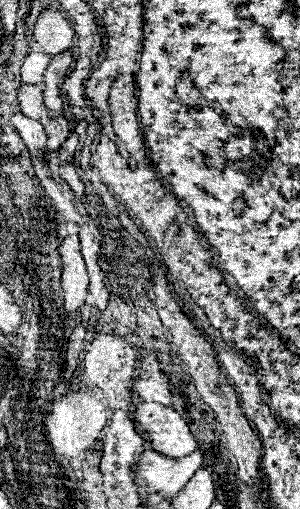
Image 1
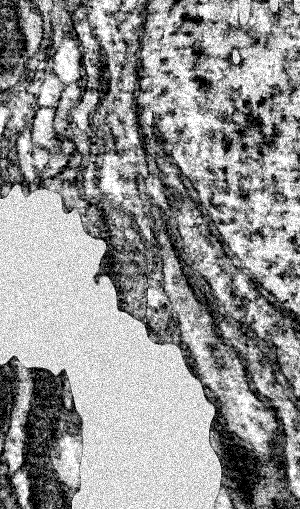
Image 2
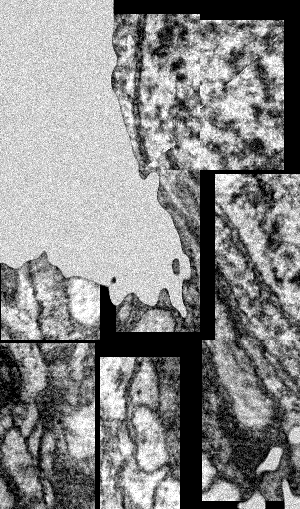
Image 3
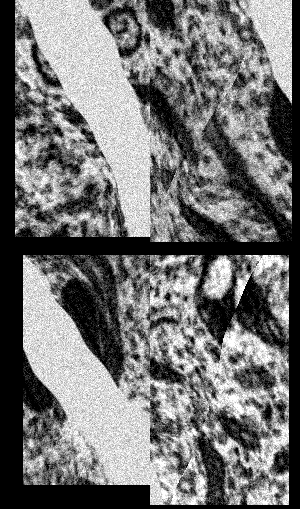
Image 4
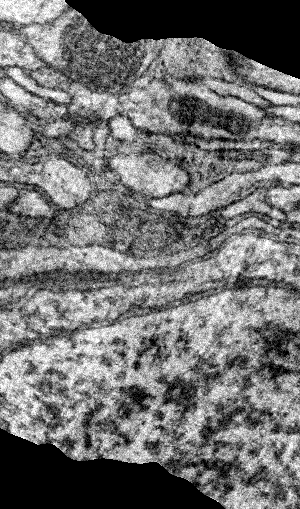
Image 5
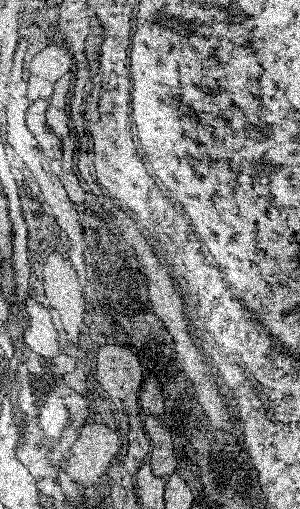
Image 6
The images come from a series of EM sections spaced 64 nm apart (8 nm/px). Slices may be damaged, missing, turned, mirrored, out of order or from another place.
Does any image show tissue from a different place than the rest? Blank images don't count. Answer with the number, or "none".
4

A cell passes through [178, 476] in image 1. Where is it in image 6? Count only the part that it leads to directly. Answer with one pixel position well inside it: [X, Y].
[152, 491]

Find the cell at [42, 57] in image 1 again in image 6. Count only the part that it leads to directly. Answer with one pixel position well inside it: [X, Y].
[40, 90]

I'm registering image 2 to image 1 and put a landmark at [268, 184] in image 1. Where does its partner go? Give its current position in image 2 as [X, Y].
[262, 158]

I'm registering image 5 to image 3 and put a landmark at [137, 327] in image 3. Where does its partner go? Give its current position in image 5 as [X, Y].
[81, 172]

